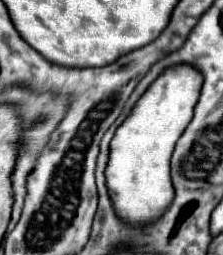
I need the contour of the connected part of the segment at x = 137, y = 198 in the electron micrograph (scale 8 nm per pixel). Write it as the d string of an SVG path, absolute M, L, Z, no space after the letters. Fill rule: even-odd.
M189 64L171 66L159 76L135 104L129 118L117 128L111 140L109 164L105 170L109 194L119 218L131 224L145 224L167 210L175 192L169 176L169 160L175 142L193 118L203 78Z

